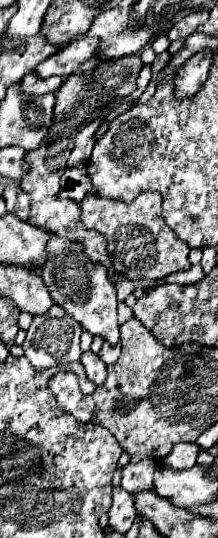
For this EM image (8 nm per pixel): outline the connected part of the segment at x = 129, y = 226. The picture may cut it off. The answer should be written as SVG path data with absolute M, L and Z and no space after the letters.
M158 192L140 194L134 202L124 204L118 200L106 200L96 194L84 198L80 204L82 208L82 222L86 228L98 230L108 240L120 240L120 246L106 246L110 252L112 266L116 274L128 280L158 280L178 270L188 270L188 244L182 242L162 220L160 214L162 196Z

